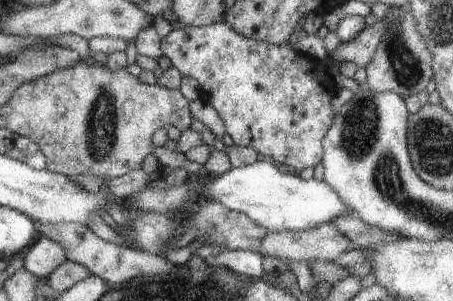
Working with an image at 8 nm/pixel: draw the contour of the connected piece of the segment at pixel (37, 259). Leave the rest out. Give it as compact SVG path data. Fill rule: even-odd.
M42 237L24 254L24 266L28 272L40 278L48 276L66 260L66 248L51 238Z

